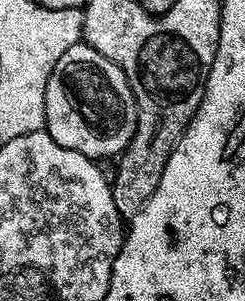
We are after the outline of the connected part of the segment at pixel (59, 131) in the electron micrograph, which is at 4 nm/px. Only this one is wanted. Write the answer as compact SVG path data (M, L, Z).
M79 41L56 61L51 76L48 77L46 95L46 121L45 130L56 141L56 145L64 145L64 149L72 149L81 155L95 161L103 161L111 155L117 157L130 144L136 133L138 124L138 106L134 100L132 89L124 77L124 73L115 63L108 61L96 49L89 47L86 42Z

